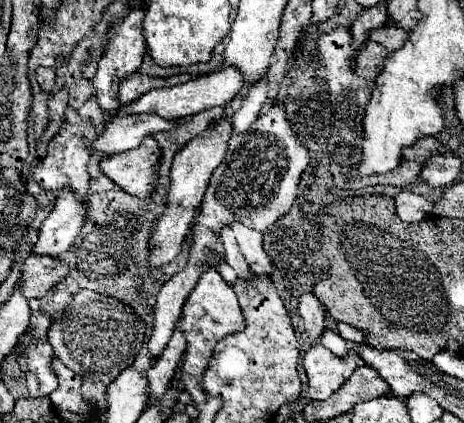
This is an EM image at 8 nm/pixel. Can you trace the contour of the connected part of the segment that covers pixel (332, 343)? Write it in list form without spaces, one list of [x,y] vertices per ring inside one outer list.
[[[324,330],[320,342],[322,342],[332,354],[336,354],[336,356],[340,356],[340,358],[346,358],[348,352],[350,352],[348,342],[346,342],[342,336],[338,336],[336,332],[332,332],[332,330]]]

